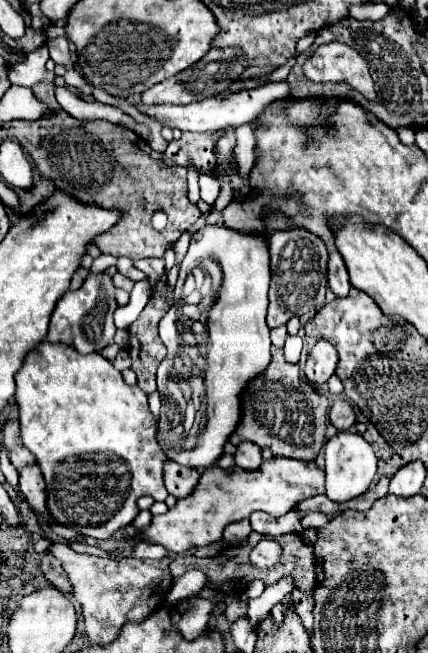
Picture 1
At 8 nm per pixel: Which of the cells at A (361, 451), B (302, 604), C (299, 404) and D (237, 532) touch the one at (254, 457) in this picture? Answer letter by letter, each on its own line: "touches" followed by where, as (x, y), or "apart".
A: apart
B: apart
C: touches (250, 442)
D: apart

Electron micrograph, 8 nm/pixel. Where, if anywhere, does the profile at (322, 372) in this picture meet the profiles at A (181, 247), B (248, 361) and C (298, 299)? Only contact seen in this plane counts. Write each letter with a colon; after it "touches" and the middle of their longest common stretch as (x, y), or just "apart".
A: apart
B: apart
C: apart

